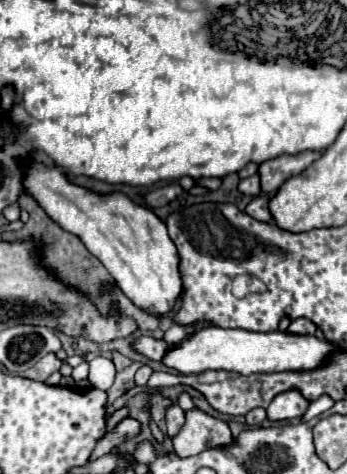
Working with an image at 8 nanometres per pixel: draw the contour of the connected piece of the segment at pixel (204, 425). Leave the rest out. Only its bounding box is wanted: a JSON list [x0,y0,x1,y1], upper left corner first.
[173,408,233,458]

